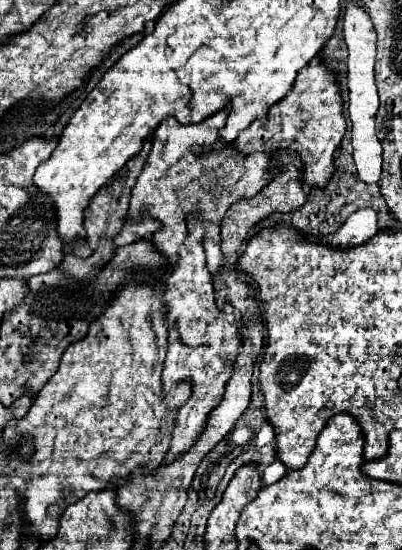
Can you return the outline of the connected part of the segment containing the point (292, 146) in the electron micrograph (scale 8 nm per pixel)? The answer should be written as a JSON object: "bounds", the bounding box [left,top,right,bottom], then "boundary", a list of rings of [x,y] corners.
{"bounds":[232,63,346,189],"boundary":[[[310,63],[302,71],[298,71],[292,91],[288,91],[284,99],[270,107],[268,123],[266,125],[252,123],[252,127],[242,131],[232,145],[242,155],[254,155],[256,151],[274,153],[278,149],[296,153],[304,165],[302,167],[304,185],[324,189],[336,171],[334,151],[340,145],[344,133],[346,121],[342,115],[342,99],[336,77],[324,67],[324,63]]]}

